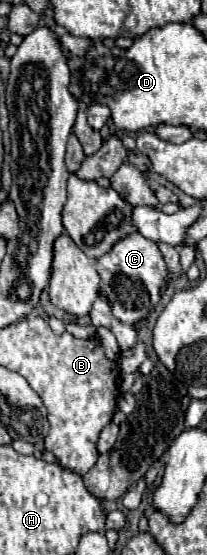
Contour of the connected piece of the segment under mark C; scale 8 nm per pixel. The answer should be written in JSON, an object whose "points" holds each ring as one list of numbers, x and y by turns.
{"points":[[135,232,115,242,115,246,103,254,103,258,97,258,97,272,101,276,101,292,107,294,113,316,125,324,135,324,159,304,159,290,161,282,165,280,167,266,157,244]]}

